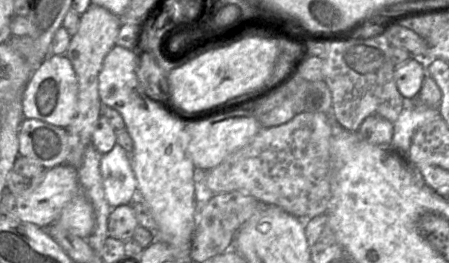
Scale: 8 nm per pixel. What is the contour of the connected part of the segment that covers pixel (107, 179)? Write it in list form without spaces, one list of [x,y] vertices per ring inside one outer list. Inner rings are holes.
[[[119,145],[106,154],[100,161],[100,173],[105,198],[111,208],[128,205],[137,196],[137,183],[130,161],[130,155]]]

